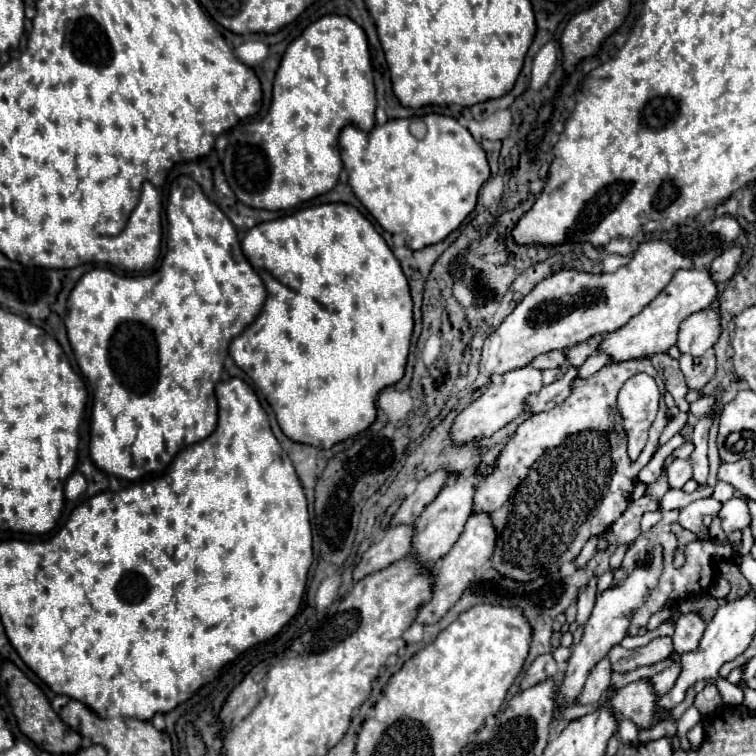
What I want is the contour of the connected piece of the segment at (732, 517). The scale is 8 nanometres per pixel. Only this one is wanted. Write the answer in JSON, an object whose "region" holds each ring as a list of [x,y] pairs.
{"region":[[[732,497],[730,501],[726,501],[718,513],[720,525],[724,529],[726,535],[730,535],[736,529],[744,529],[750,525],[750,511],[744,499],[740,497]]]}

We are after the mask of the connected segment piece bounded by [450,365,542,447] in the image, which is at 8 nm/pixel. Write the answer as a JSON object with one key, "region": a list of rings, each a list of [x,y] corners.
{"region":[[[520,367],[520,369],[512,369],[508,373],[502,375],[494,375],[490,385],[486,387],[486,391],[472,401],[464,411],[460,411],[450,427],[450,439],[454,445],[466,445],[470,441],[482,439],[482,437],[490,437],[492,433],[496,433],[500,427],[504,427],[508,421],[512,421],[514,417],[518,417],[520,413],[524,413],[524,399],[530,393],[540,391],[542,387],[542,371],[534,369],[534,367]]]}

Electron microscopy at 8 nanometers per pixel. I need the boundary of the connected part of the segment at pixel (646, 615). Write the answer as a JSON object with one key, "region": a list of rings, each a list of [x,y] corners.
{"region":[[[660,531],[652,543],[660,543],[660,545],[664,547],[664,573],[662,573],[662,577],[660,577],[656,589],[650,593],[650,599],[634,613],[627,633],[629,636],[636,636],[639,628],[641,628],[642,625],[646,625],[650,617],[652,617],[656,611],[662,609],[664,603],[668,603],[668,601],[678,601],[678,599],[682,599],[682,597],[686,597],[686,595],[704,595],[704,593],[708,593],[708,589],[710,589],[710,585],[712,585],[712,581],[714,581],[714,577],[716,577],[714,557],[716,557],[716,555],[720,555],[720,557],[732,557],[732,549],[740,549],[740,545],[736,545],[736,543],[718,545],[718,543],[714,543],[712,539],[698,539],[698,541],[692,541],[692,543],[686,545],[686,549],[684,549],[684,555],[686,555],[684,565],[682,565],[682,567],[674,567],[672,559],[674,559],[674,551],[678,549],[678,541],[676,541],[674,533],[670,533],[670,531]]]}

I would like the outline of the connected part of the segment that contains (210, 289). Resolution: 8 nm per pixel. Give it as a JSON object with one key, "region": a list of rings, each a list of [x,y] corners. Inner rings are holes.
{"region":[[[180,175],[172,183],[172,189],[168,195],[168,205],[166,205],[166,217],[168,217],[168,251],[166,251],[160,267],[154,271],[156,275],[122,277],[110,269],[94,267],[92,271],[84,273],[80,277],[80,281],[76,283],[76,287],[72,289],[72,293],[68,297],[68,315],[64,319],[66,329],[68,329],[68,339],[70,339],[70,345],[74,349],[78,367],[80,367],[82,375],[88,379],[90,389],[94,391],[92,393],[94,395],[92,423],[90,423],[90,455],[92,455],[92,439],[94,439],[94,459],[92,461],[102,471],[112,473],[112,475],[122,477],[122,479],[128,479],[128,481],[136,481],[146,473],[160,473],[162,469],[168,467],[168,453],[174,455],[182,447],[206,439],[216,429],[218,405],[216,405],[216,397],[214,397],[214,387],[220,381],[222,365],[224,365],[224,359],[228,355],[228,345],[236,335],[240,335],[240,331],[244,331],[244,327],[248,327],[256,319],[256,315],[260,313],[260,309],[266,301],[265,285],[262,283],[260,275],[254,271],[254,267],[248,263],[246,255],[242,253],[234,225],[214,203],[210,203],[206,199],[200,185],[192,177]]]}

